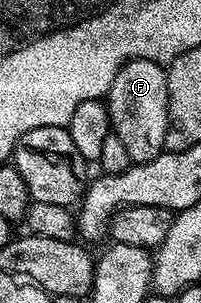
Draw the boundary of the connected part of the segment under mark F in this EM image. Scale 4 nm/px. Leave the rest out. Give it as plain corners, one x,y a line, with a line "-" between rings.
129,59
118,70
104,102
110,111
112,134
128,148
131,164
152,161
162,154
168,133
167,68
147,59

